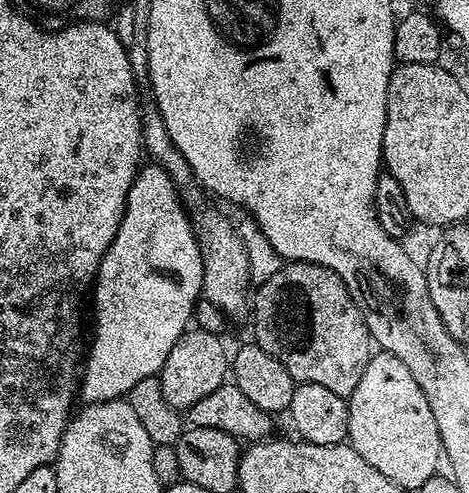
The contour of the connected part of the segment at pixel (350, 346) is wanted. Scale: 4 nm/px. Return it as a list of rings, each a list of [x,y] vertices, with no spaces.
[[[293,261],[282,267],[284,269],[277,270],[259,290],[254,290],[254,344],[269,351],[269,355],[273,355],[273,359],[277,359],[277,363],[281,363],[281,367],[285,367],[297,383],[317,383],[317,387],[326,387],[328,391],[350,399],[373,356],[371,332],[367,330],[362,311],[353,295],[349,295],[347,284],[336,273],[329,271],[329,267],[304,261]]]

